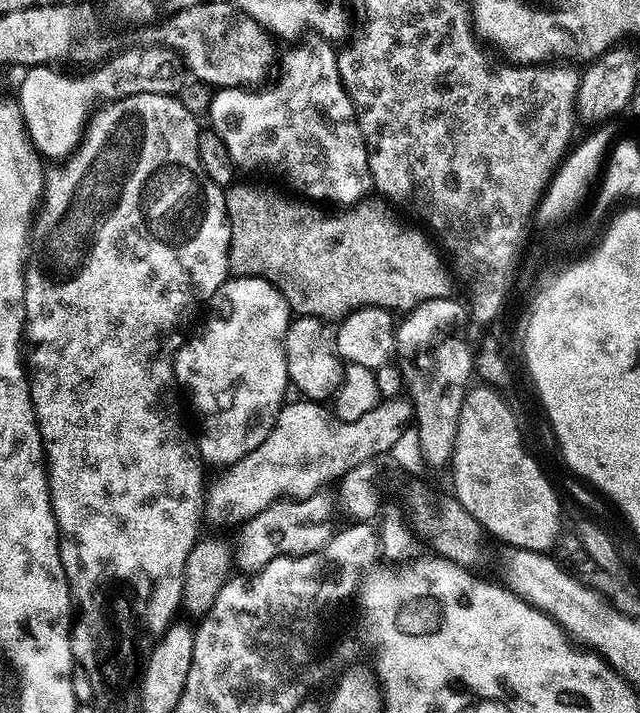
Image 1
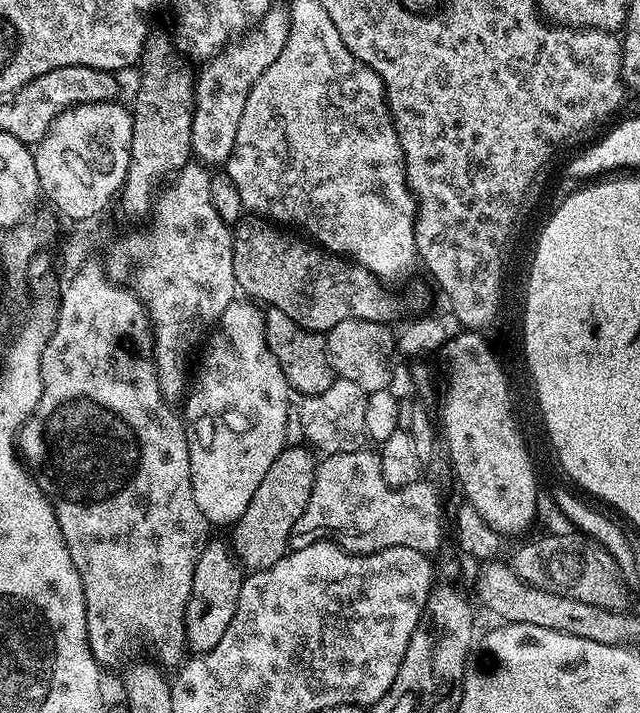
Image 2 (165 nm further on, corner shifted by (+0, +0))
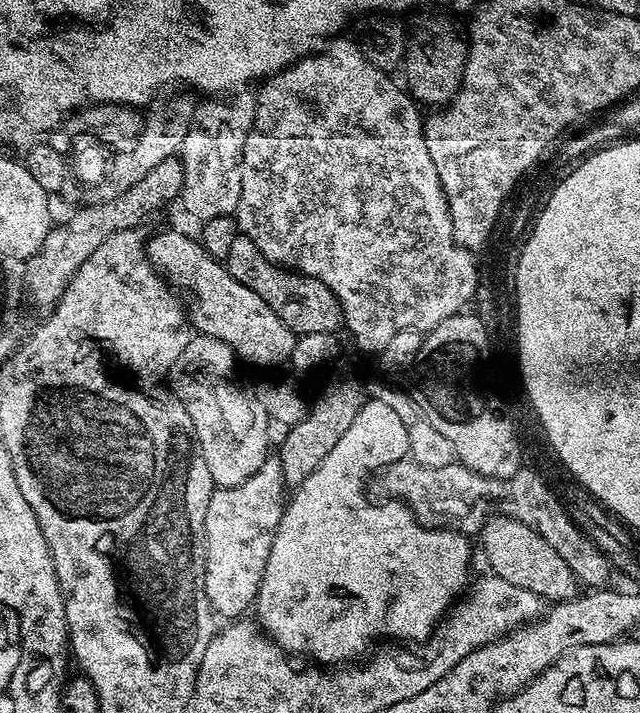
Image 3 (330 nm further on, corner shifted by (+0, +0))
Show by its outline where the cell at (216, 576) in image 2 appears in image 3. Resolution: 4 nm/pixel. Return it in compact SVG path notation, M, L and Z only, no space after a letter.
M268 458L256 473L252 474L240 485L229 488L217 487L210 498L210 506L206 506L206 522L204 523L204 570L203 588L210 602L212 611L221 617L240 618L247 608L251 609L260 593L262 574L266 570L266 562L270 558L270 546L276 537L276 527L286 507L286 485L279 459Z

